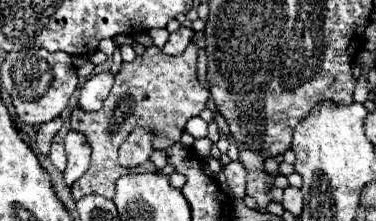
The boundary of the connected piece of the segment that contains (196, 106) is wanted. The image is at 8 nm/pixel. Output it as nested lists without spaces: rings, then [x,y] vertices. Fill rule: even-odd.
[[[191,42],[181,56],[167,56],[157,46],[149,46],[133,62],[123,62],[121,72],[117,74],[117,80],[103,104],[105,110],[91,114],[79,108],[73,110],[71,128],[83,132],[93,148],[89,170],[71,186],[73,200],[78,201],[87,194],[99,194],[111,200],[115,196],[117,178],[125,174],[147,172],[147,168],[121,168],[117,162],[117,150],[121,142],[135,128],[147,128],[155,136],[155,148],[165,148],[167,144],[171,146],[181,140],[185,122],[191,116],[199,116],[207,98],[211,96],[209,90],[197,80],[197,56],[199,48],[195,42]]]

